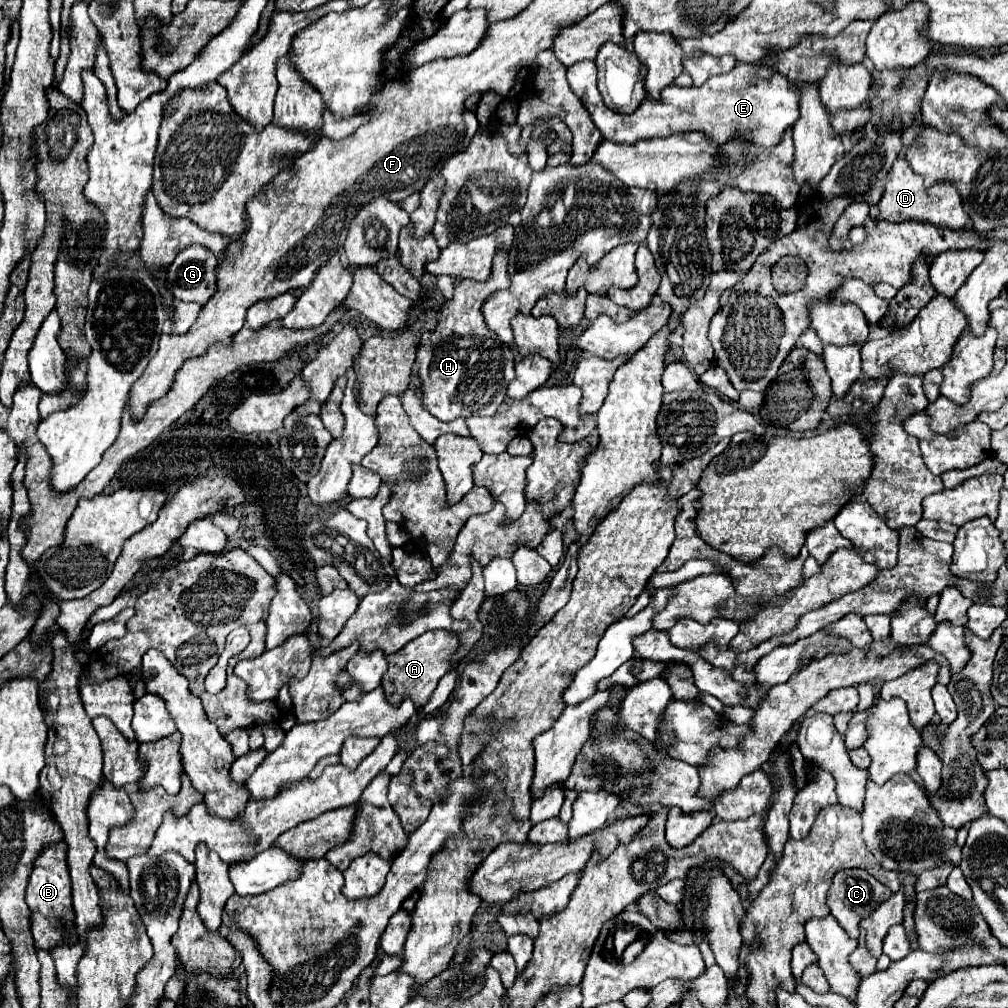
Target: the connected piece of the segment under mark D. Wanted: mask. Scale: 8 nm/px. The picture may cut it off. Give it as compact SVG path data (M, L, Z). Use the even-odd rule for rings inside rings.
M904 157L896 159L878 207L880 207L878 221L922 219L924 223L934 223L936 227L950 227L956 231L970 223L970 217L964 211L962 195L958 195L958 189L952 183L932 183L930 187L924 187L922 179L912 171L912 167L906 163Z

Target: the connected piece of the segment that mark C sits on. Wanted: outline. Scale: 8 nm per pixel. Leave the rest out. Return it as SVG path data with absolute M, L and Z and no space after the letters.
M844 869L838 871L832 879L832 885L828 889L828 907L830 913L834 915L834 919L840 923L840 927L850 935L850 937L858 937L858 923L868 917L874 907L878 907L882 901L886 901L892 895L892 891L888 887L884 887L882 883L878 883L868 871L864 869Z

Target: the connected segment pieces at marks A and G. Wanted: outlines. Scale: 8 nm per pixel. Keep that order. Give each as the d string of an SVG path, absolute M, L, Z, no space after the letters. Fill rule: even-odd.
M438 629L422 633L420 637L406 643L398 653L388 655L388 671L382 677L382 689L388 701L396 705L400 703L402 697L412 697L414 703L422 707L436 689L438 679L456 665L454 655L458 653L458 649L460 649L460 639L448 629Z
M192 245L178 253L168 267L168 291L180 301L194 301L204 305L216 291L214 269L218 259L204 245Z

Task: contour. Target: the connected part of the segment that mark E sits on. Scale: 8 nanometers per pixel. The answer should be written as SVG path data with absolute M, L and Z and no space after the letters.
M594 61L575 63L566 69L566 75L570 89L586 105L602 137L620 145L634 145L640 139L668 137L672 133L702 131L704 135L710 135L714 143L726 143L732 135L742 133L746 139L762 147L772 147L782 139L784 129L794 125L798 119L800 95L794 91L792 83L780 73L776 73L772 79L754 79L754 67L746 63L738 63L726 75L710 77L702 87L668 85L662 89L662 99L656 101L646 97L632 115L614 113L604 105L597 87L597 67Z

